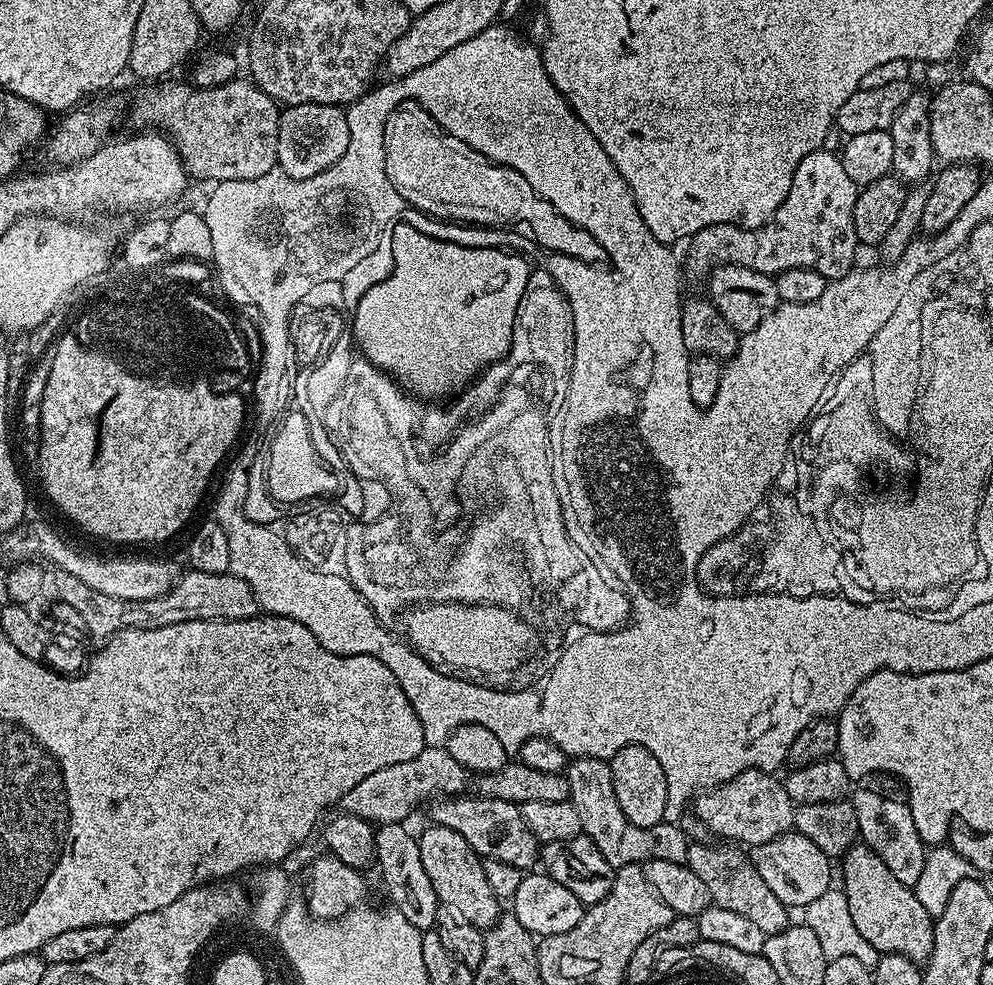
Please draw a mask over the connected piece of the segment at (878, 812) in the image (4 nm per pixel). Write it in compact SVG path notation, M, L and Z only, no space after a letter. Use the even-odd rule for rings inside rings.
M868 786L857 787L850 796L854 815L858 818L860 840L868 845L871 852L878 854L878 858L882 858L882 863L889 868L890 874L894 874L894 878L898 878L898 882L902 882L902 886L913 889L921 877L929 851L918 834L918 826L914 826L914 814L903 799L891 800L872 788L864 787Z

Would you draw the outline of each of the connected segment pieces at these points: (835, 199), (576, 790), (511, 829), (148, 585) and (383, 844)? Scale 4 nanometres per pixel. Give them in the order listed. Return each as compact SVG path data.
M828 151L811 152L806 154L806 158L802 158L802 162L798 162L798 170L794 170L794 182L790 182L790 194L786 194L786 202L778 206L778 210L761 228L739 228L736 224L719 224L698 230L698 234L694 234L687 241L688 257L683 257L683 271L688 271L700 282L707 281L713 270L722 264L744 266L773 278L795 268L814 270L829 282L847 276L853 271L855 264L852 263L856 260L856 248L858 249L854 230L854 202L858 185L846 175L839 155L835 151Z
M578 756L569 764L572 765L566 768L570 782L568 799L572 801L574 810L578 810L580 831L590 838L590 842L594 842L594 846L598 846L602 858L606 858L612 868L618 869L627 864L644 865L648 860L687 864L690 840L683 827L672 822L663 822L653 828L643 828L634 826L633 822L623 816L615 798L609 761Z
M472 794L469 800L463 795L445 796L431 801L432 824L441 824L450 830L458 830L477 856L498 862L506 862L521 870L532 870L538 864L538 841L526 826L519 804L495 800L489 796Z
M30 524L7 537L9 550L20 556L16 558L35 558L40 562L49 560L59 571L74 574L74 578L82 578L82 582L86 582L90 590L98 590L98 594L110 594L110 598L123 600L145 600L158 598L176 585L178 571L168 560L147 560L144 556L136 556L133 560L128 556L99 560L96 556L83 556L82 553L75 552L54 529L47 528L44 524Z
M381 824L375 829L376 859L375 867L380 867L380 876L384 879L384 888L392 899L391 907L410 922L410 926L421 930L432 930L436 927L436 915L441 902L430 886L430 877L422 867L422 850L419 839L407 832L404 824Z

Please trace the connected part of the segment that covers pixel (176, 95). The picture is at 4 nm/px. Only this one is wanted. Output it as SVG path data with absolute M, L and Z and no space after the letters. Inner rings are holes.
M237 78L213 88L198 88L188 82L163 84L145 87L148 89L132 108L132 120L144 126L158 126L175 146L193 181L262 178L262 174L277 167L282 108L251 79Z

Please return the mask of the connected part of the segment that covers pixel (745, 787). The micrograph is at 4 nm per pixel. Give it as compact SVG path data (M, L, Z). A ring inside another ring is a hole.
M757 768L746 770L719 788L710 788L695 797L695 819L709 833L721 832L723 839L740 846L755 846L777 840L779 836L793 831L796 814L790 794L786 794L783 783L771 772Z

